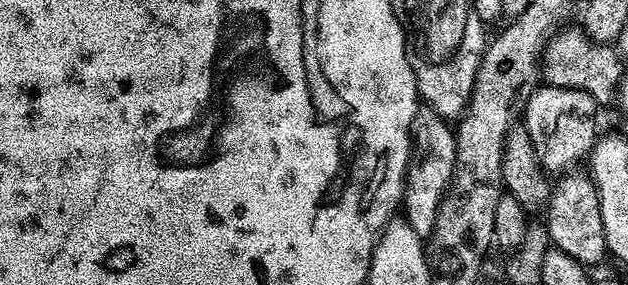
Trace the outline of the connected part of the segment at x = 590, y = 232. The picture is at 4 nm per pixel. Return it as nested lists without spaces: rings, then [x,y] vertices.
[[[566,173],[561,176],[559,183],[553,184],[550,201],[545,208],[544,222],[548,233],[550,234],[550,242],[553,246],[558,247],[561,251],[568,253],[570,257],[576,257],[578,261],[587,265],[598,263],[602,258],[607,258],[606,250],[606,234],[604,233],[604,217],[600,217],[600,197],[598,196],[598,186],[594,183],[593,178],[589,174],[570,175],[574,173]]]

